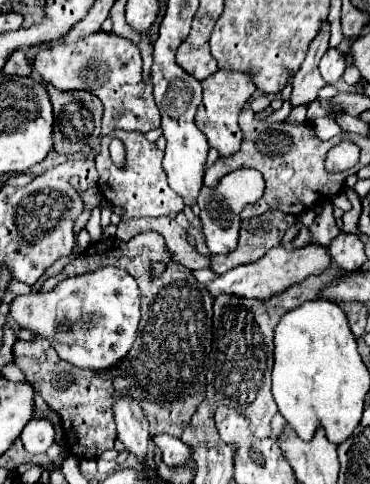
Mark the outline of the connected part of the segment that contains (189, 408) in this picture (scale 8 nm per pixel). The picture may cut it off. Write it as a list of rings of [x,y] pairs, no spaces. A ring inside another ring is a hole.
[[[142,233],[130,241],[120,241],[116,237],[98,241],[90,245],[84,253],[76,255],[58,275],[44,281],[40,291],[50,291],[56,283],[60,283],[66,277],[90,273],[96,271],[102,265],[114,265],[124,271],[128,271],[140,287],[142,293],[142,319],[138,327],[138,337],[128,351],[128,355],[116,363],[116,367],[108,367],[104,371],[92,371],[92,369],[78,369],[58,357],[54,347],[42,339],[40,335],[34,335],[32,341],[16,341],[16,363],[26,375],[26,381],[42,395],[42,399],[54,409],[64,427],[64,445],[68,447],[70,455],[78,459],[98,459],[100,453],[114,449],[116,441],[116,423],[114,423],[114,411],[112,405],[118,399],[130,397],[142,405],[144,415],[150,421],[150,435],[156,437],[160,433],[168,433],[172,437],[180,437],[186,425],[190,423],[190,417],[198,409],[198,405],[204,399],[206,393],[206,373],[208,373],[208,355],[212,349],[212,295],[210,291],[198,283],[190,269],[182,267],[170,257],[170,251],[166,249],[166,243],[162,235],[158,233]],[[162,261],[166,263],[166,271],[158,279],[150,279],[150,263]]]

